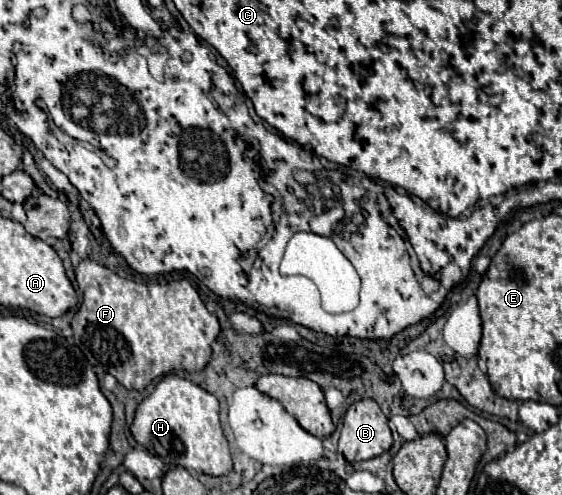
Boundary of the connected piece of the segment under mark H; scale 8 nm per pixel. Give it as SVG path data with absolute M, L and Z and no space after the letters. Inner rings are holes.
M175 373L165 375L135 411L133 439L167 465L181 465L207 475L227 475L233 469L229 443L219 423L219 401L209 391Z

